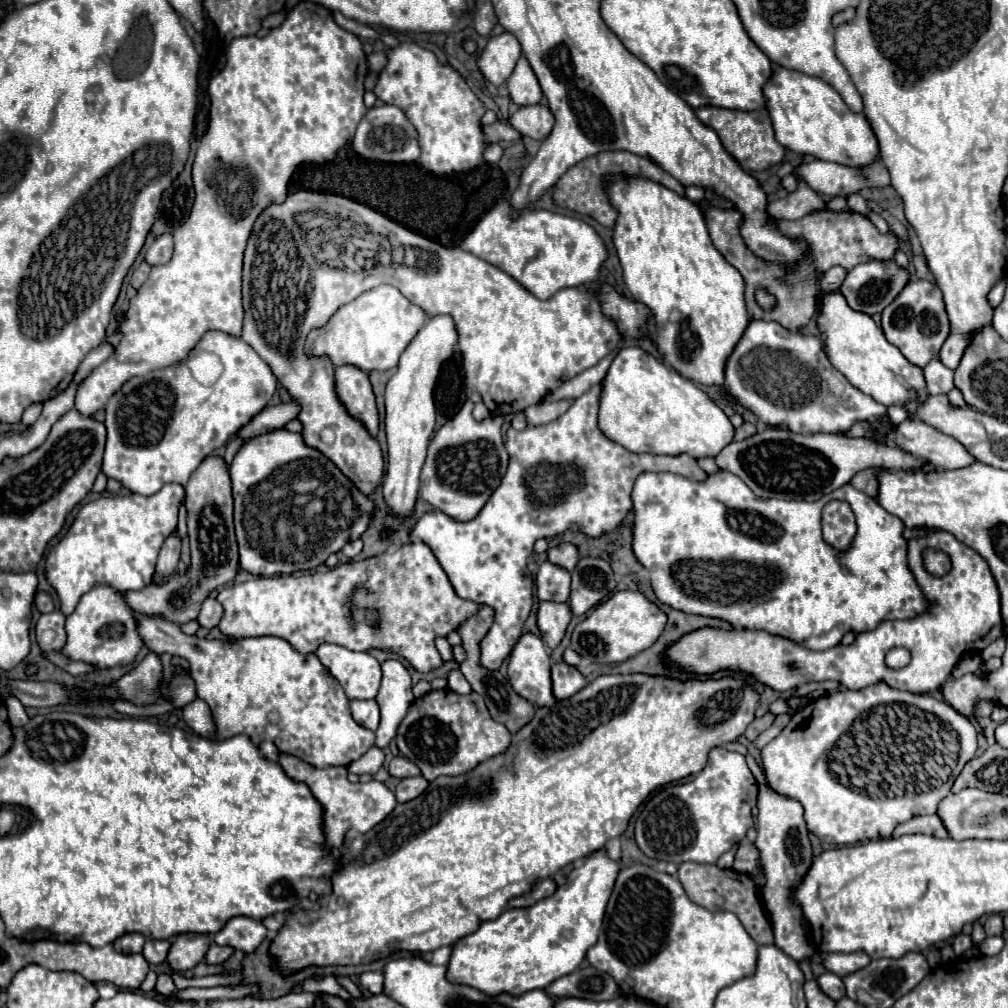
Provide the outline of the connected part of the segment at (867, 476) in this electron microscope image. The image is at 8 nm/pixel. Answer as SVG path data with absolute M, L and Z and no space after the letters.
M867 468L865 472L857 472L857 476L853 476L853 480L849 484L853 488L865 492L873 500L877 500L877 472L881 472L881 470L883 468Z

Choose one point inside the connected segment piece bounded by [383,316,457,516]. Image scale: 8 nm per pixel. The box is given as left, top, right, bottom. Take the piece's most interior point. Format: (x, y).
(410, 420)

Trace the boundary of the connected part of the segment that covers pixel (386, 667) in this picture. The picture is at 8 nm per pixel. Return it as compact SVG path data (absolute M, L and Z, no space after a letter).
M387 660L381 664L381 668L383 668L383 680L375 696L381 710L381 722L379 728L375 730L377 748L385 748L395 738L397 728L413 702L411 676L407 668L399 660Z

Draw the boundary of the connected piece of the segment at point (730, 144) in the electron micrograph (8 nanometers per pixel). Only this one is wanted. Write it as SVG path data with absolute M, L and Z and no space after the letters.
M703 106L695 110L697 118L713 128L723 144L723 148L741 164L743 170L767 170L773 164L779 164L785 156L785 148L775 142L773 136L773 126L767 110L757 110L757 112L745 112L745 110L727 110L727 108L717 108L717 106Z

